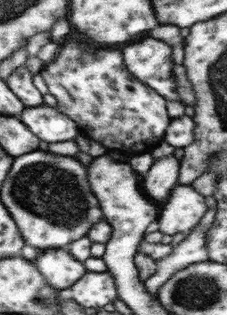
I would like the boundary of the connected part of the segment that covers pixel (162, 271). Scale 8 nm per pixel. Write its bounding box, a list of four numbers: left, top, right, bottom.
[144,224,209,296]

